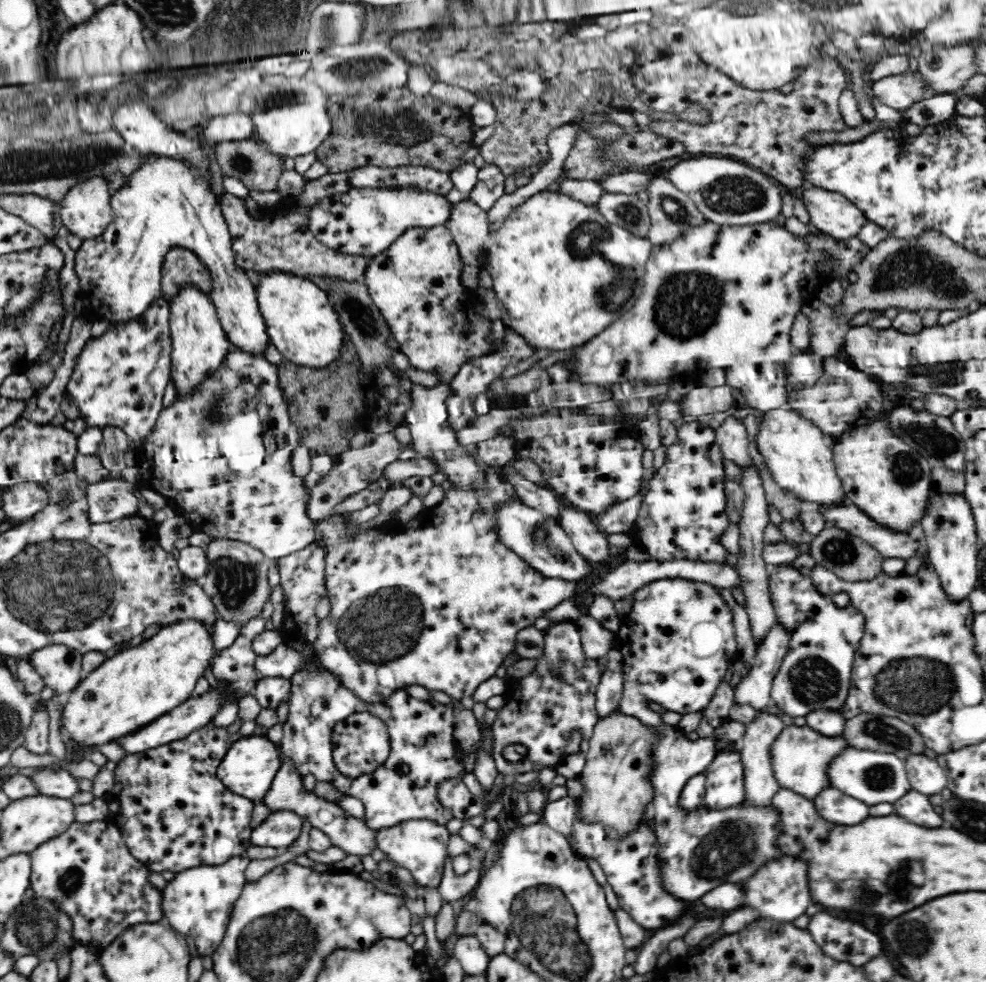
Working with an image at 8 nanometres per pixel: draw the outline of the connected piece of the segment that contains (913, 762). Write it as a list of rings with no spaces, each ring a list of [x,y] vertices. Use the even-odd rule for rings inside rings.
[[[913,755],[905,760],[908,780],[914,790],[924,796],[940,794],[947,788],[947,772],[937,762],[925,755]]]

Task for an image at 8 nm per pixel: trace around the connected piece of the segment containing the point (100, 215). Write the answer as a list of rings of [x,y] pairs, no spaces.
[[[97,176],[76,184],[59,203],[63,226],[83,242],[101,236],[113,219],[111,195],[106,181]]]

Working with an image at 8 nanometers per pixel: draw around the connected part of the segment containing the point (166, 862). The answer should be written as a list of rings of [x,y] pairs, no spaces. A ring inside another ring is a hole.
[[[213,718],[206,726],[202,726],[202,728],[198,728],[194,732],[190,732],[186,738],[172,740],[169,744],[136,753],[133,757],[126,753],[123,758],[120,758],[120,760],[116,762],[115,769],[113,770],[115,787],[110,795],[104,797],[109,808],[108,819],[116,825],[122,833],[122,838],[125,840],[130,853],[132,853],[137,860],[145,863],[147,867],[151,869],[151,872],[158,872],[158,874],[162,874],[162,872],[173,872],[174,874],[178,874],[178,872],[184,872],[189,868],[196,868],[198,866],[225,864],[230,858],[241,855],[244,856],[246,849],[252,846],[250,842],[250,824],[252,824],[253,806],[256,802],[239,795],[234,795],[234,792],[231,792],[219,780],[217,774],[218,766],[222,763],[224,756],[226,756],[233,744],[230,735],[228,727],[218,726]]]

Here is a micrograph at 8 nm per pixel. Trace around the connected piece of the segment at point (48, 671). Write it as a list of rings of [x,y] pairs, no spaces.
[[[66,645],[46,646],[29,656],[32,666],[44,679],[46,686],[63,699],[78,688],[85,674],[82,672],[83,654]]]

